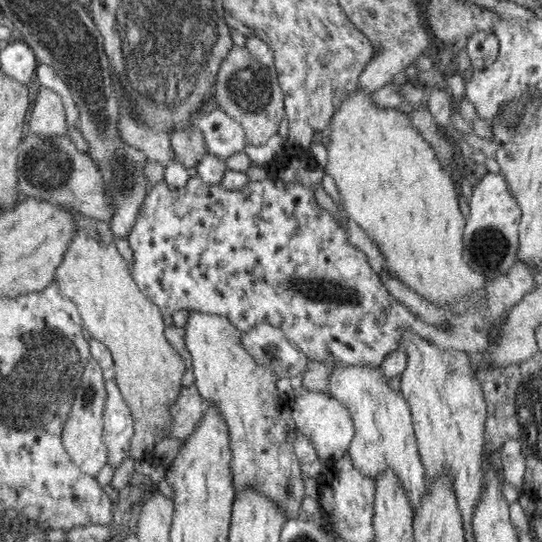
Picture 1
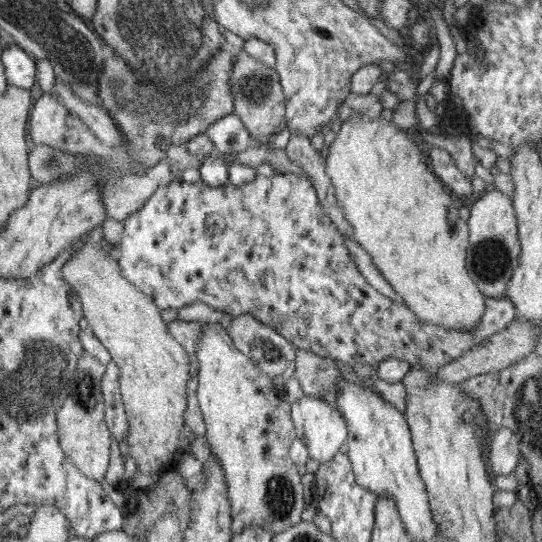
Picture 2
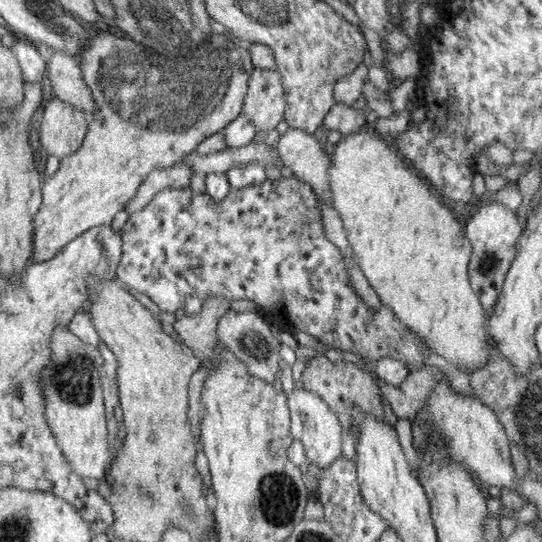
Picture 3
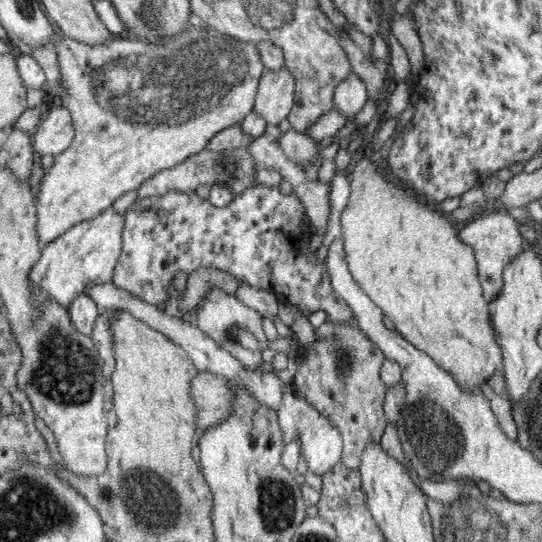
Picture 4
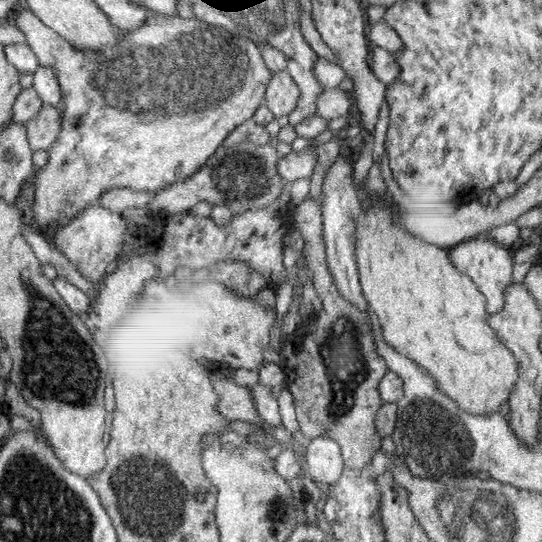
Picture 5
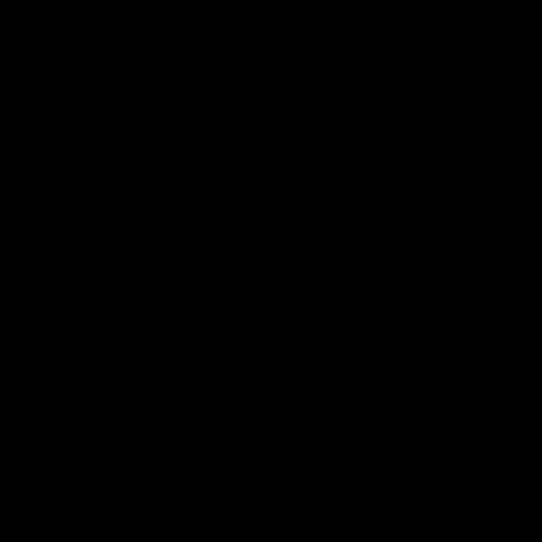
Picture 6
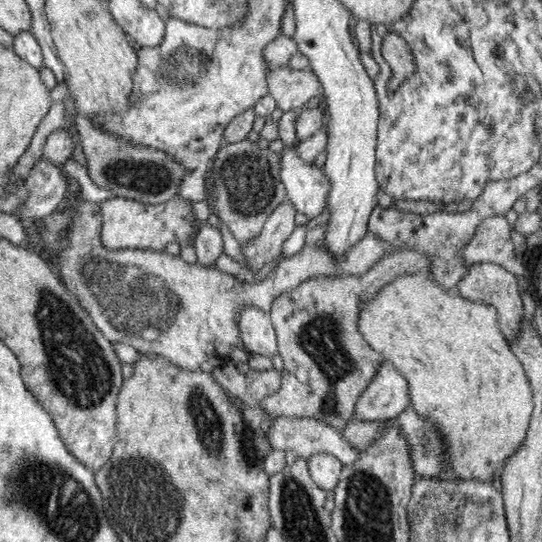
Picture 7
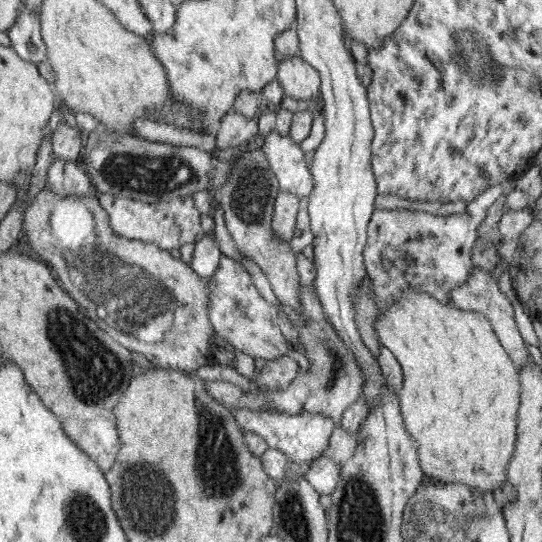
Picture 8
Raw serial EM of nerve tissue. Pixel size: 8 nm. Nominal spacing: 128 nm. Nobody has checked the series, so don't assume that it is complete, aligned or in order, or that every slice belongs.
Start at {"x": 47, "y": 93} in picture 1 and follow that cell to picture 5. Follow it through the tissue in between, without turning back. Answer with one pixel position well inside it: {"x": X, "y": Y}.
{"x": 41, "y": 131}

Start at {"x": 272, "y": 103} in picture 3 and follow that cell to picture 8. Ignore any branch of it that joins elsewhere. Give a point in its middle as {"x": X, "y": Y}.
{"x": 297, "y": 79}

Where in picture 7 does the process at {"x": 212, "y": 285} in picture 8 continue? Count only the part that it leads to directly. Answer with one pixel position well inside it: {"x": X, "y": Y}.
{"x": 257, "y": 332}

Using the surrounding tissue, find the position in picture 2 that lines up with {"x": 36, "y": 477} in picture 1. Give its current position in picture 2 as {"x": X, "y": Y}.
{"x": 39, "y": 485}

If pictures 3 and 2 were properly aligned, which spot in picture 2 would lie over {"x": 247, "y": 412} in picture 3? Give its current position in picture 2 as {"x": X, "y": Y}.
{"x": 246, "y": 411}

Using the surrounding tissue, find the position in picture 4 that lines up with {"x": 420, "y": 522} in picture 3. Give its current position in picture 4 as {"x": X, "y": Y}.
{"x": 418, "y": 519}

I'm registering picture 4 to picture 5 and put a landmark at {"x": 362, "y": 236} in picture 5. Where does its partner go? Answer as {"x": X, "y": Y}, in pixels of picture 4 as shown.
{"x": 358, "y": 245}

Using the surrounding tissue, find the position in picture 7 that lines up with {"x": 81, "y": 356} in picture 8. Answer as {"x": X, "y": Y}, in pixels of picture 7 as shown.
{"x": 79, "y": 357}

